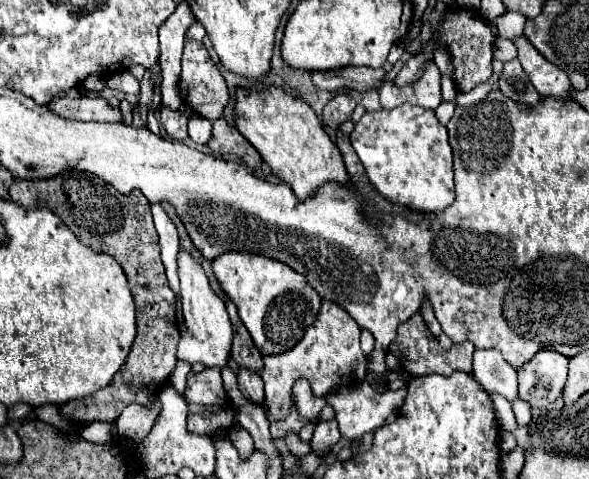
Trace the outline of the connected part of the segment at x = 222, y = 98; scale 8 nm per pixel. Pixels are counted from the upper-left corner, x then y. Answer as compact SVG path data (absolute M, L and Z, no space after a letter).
M186 41L184 43L184 55L182 55L182 73L180 73L180 81L178 81L178 89L180 89L180 97L182 101L192 107L194 113L206 117L208 121L216 121L222 117L224 107L230 101L230 93L228 87L224 83L224 77L220 75L216 63L208 57L208 51L204 47L204 43L200 41Z

